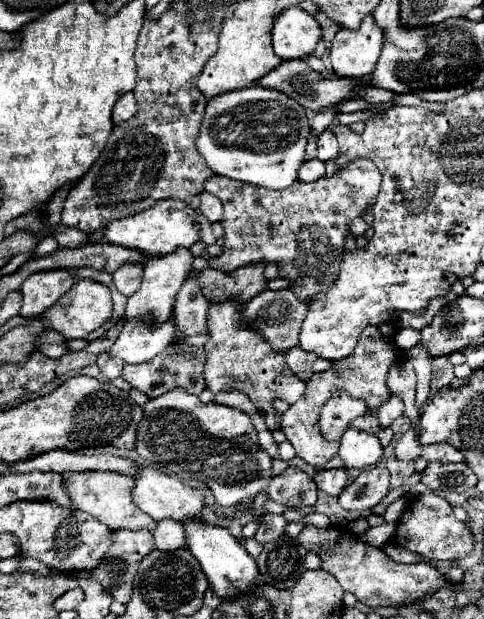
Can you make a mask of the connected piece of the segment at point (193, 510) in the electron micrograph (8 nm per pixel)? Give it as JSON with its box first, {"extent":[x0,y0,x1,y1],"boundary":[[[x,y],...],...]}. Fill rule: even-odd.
{"extent":[131,467,205,521],"boundary":[[[139,467],[139,473],[133,475],[133,481],[135,481],[133,491],[131,491],[133,501],[137,503],[137,507],[141,511],[151,515],[155,521],[165,519],[165,517],[171,517],[175,521],[201,517],[201,507],[203,507],[203,499],[205,499],[203,491],[181,483],[177,477],[169,477],[153,467]]]}

